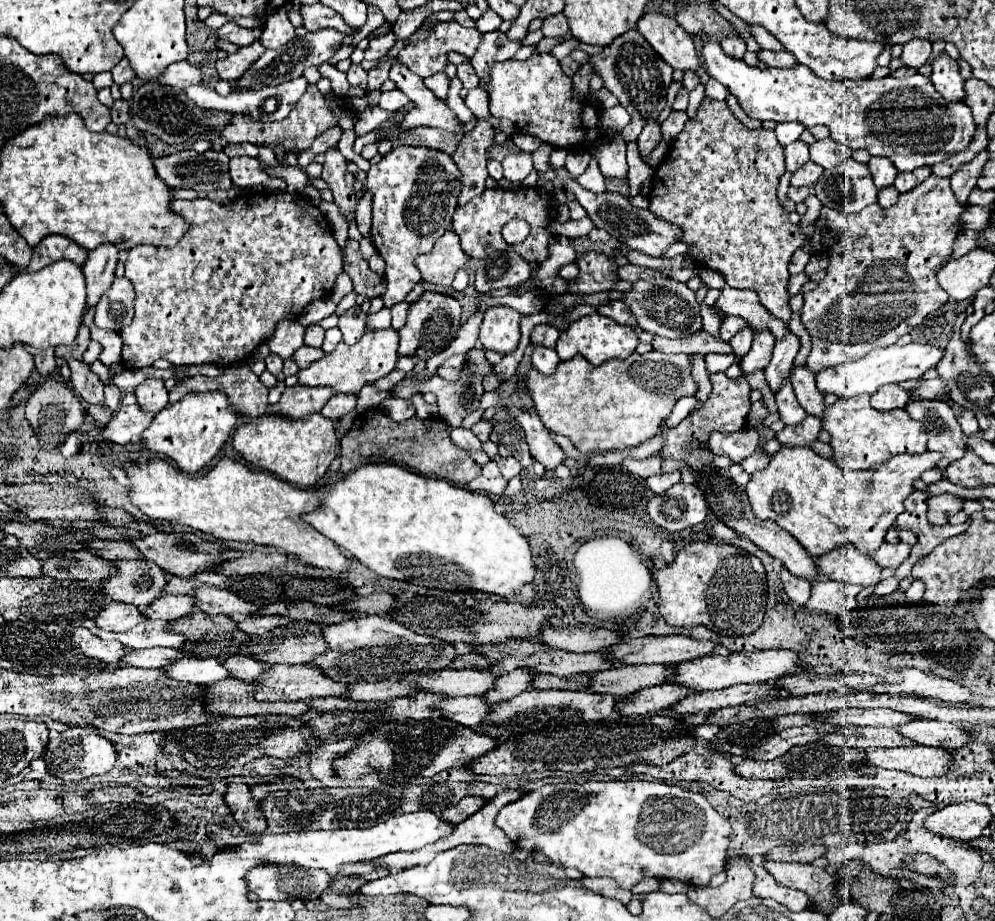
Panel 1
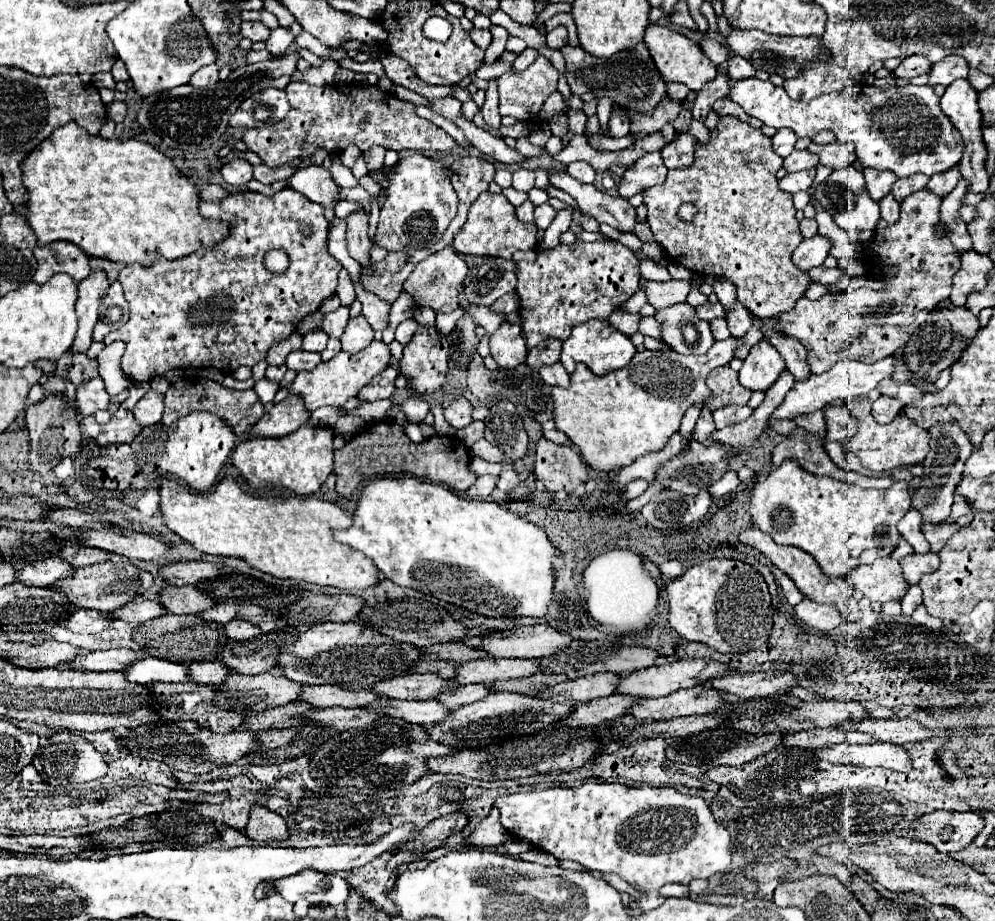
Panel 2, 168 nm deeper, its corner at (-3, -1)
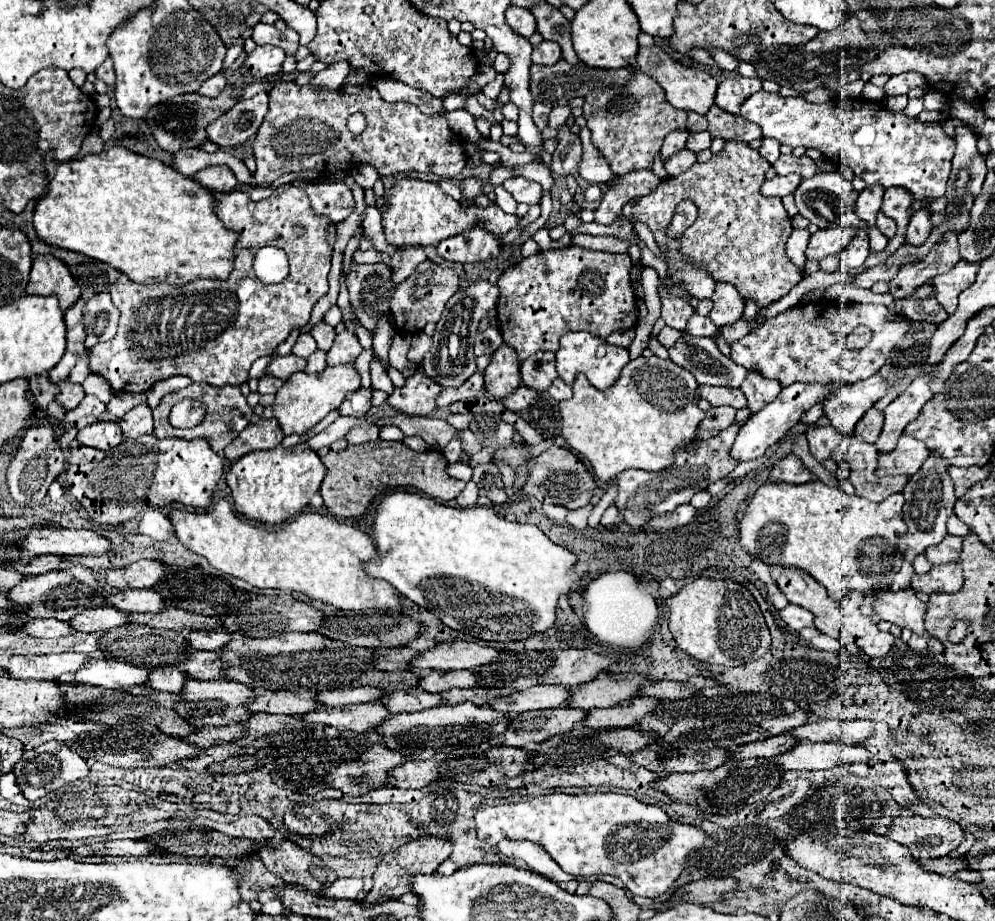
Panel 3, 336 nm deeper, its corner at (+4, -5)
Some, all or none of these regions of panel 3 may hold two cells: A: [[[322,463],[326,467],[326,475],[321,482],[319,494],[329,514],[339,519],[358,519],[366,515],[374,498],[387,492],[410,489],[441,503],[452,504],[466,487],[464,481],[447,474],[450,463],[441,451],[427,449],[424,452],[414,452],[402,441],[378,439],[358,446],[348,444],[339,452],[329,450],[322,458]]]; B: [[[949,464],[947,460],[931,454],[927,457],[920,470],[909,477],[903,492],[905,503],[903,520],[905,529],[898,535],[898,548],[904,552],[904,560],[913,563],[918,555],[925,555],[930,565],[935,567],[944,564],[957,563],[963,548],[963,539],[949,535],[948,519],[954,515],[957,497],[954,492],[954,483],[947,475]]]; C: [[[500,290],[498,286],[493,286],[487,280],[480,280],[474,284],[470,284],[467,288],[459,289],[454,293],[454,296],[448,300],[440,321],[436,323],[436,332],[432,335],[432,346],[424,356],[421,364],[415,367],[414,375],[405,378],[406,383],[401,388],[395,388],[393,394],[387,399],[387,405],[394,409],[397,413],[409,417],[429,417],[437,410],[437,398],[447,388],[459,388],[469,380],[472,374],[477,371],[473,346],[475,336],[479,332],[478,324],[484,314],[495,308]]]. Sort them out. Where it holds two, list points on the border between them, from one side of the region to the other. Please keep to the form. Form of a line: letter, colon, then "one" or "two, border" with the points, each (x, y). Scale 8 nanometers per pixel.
A: one
B: two, border (949, 535), (935, 546), (931, 546), (925, 554)
C: two, border (419, 365), (435, 383), (443, 388)

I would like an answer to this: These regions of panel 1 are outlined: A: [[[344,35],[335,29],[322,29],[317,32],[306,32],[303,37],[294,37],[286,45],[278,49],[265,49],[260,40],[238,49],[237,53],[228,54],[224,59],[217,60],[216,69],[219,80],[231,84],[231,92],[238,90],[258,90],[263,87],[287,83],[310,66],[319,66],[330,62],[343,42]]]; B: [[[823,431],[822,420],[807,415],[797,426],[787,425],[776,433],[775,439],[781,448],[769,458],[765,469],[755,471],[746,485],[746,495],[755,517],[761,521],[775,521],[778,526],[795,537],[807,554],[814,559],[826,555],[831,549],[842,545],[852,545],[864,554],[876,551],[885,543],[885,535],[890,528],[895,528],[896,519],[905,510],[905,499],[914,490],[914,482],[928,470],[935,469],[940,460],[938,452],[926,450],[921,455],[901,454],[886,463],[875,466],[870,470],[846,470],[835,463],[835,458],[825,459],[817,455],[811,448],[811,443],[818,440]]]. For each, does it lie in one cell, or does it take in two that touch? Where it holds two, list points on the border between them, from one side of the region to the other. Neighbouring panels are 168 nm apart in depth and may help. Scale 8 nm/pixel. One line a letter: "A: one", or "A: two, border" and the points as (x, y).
A: two, border (265, 49), (241, 77), (230, 83)
B: two, border (781, 447), (797, 445), (810, 447)

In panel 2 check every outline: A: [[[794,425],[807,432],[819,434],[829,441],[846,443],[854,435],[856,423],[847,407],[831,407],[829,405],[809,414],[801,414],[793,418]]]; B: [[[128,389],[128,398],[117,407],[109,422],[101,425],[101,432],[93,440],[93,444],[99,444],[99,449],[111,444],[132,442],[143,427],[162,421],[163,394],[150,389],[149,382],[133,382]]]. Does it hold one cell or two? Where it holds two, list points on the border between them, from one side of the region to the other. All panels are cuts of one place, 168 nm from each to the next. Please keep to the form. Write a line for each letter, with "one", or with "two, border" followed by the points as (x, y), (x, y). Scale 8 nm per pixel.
A: two, border (822, 410), (825, 424), (826, 438)
B: two, border (150, 389), (134, 404), (132, 409), (134, 419), (142, 427)

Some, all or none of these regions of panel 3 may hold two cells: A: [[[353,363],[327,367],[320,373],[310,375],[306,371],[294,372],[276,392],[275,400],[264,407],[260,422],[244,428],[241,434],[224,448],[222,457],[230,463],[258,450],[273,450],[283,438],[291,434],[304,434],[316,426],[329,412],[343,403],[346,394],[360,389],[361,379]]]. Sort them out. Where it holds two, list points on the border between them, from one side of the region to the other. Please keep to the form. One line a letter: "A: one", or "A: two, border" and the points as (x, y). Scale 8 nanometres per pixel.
A: two, border (262, 420), (271, 418), (278, 425), (283, 435)

